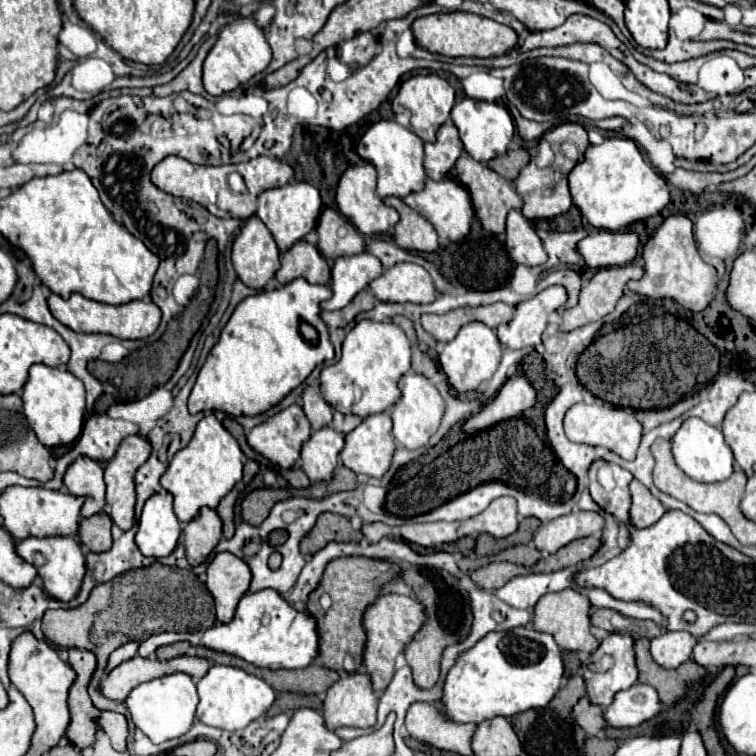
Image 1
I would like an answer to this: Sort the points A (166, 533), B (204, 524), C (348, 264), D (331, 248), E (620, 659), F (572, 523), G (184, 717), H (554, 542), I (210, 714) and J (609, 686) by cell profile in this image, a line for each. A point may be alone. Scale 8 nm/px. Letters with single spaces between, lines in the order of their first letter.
A
B
C
D
E J
F H
G
I

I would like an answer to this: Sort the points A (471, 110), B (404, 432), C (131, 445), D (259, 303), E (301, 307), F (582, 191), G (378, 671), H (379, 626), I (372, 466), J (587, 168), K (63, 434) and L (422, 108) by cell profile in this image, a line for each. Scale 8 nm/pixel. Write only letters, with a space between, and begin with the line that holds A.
A
B
C
D E
F J
G H
I
K
L

